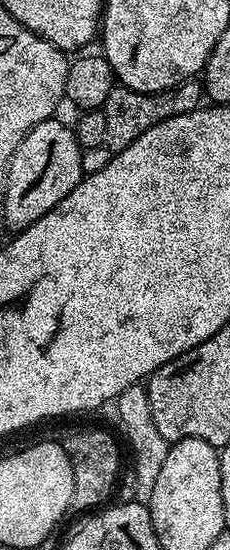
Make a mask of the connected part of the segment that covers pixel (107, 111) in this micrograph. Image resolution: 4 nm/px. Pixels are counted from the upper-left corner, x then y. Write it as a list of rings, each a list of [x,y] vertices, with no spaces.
[[[198,79],[186,80],[169,90],[160,92],[138,92],[132,88],[117,86],[105,98],[102,111],[105,114],[105,144],[112,153],[120,152],[125,146],[129,146],[149,126],[157,126],[157,122],[165,122],[165,118],[177,118],[177,114],[189,114],[194,108],[204,103],[205,93],[203,85]]]

